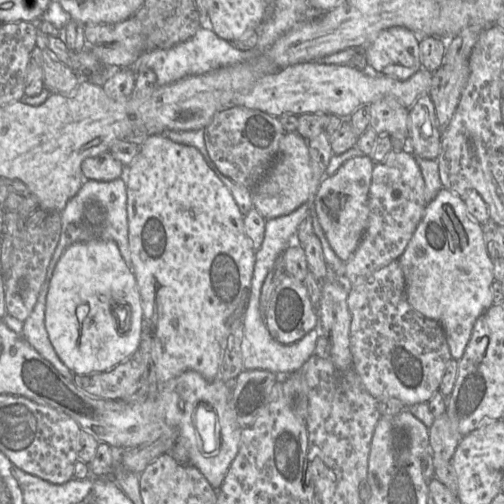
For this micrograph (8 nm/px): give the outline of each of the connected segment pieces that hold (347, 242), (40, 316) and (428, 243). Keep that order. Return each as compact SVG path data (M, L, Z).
M356 156L344 162L332 176L324 176L315 193L313 204L319 223L335 254L347 261L359 245L368 216L368 194L375 162L368 156Z
M46 280L41 287L37 302L23 322L22 337L67 379L73 379L74 374L59 358L52 346L45 327L45 306L50 280Z
M443 187L425 207L411 240L398 258L405 278L408 303L417 312L441 325L455 360L462 358L476 320L494 304L491 289L494 282L493 262L488 255L481 226L470 218L464 200Z

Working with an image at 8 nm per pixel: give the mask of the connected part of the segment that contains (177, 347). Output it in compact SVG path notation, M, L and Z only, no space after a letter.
M162 135L148 136L140 145L139 153L127 167L125 178L127 191L128 242L131 252L131 269L135 276L142 300L144 331L152 338L151 354L156 366L157 379L164 384L187 370L200 373L209 382L219 375L222 356L227 345L228 336L234 328L243 322L247 310L251 283L255 265L255 250L251 239L246 235L244 215L241 214L229 189L208 166L201 152L194 146L173 142Z

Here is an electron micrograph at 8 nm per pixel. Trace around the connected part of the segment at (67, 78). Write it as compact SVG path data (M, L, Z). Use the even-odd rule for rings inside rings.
M48 49L42 50L44 88L50 93L69 93L80 84L80 77L61 63Z

